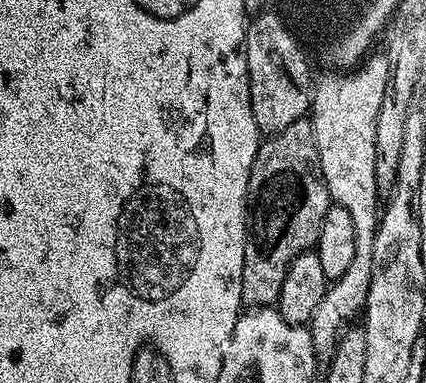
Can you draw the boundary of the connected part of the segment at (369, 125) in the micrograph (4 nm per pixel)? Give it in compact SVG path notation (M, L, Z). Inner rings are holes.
M368 54L354 70L329 73L333 75L323 75L320 79L318 76L311 97L309 118L313 125L313 137L317 141L317 157L323 180L327 186L327 192L331 195L332 204L349 212L349 218L353 220L353 234L357 237L353 240L355 248L353 262L350 263L349 269L345 269L343 276L328 286L325 297L317 305L317 309L313 309L309 330L315 354L323 361L330 360L336 345L339 344L339 336L362 316L363 309L367 305L369 281L373 277L373 243L381 214L381 196L377 189L377 149L375 148L377 113L381 109L381 100L385 98L385 81L389 81L389 61L386 54L375 54Z

